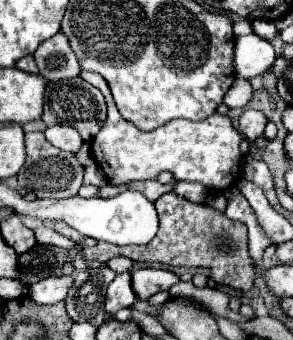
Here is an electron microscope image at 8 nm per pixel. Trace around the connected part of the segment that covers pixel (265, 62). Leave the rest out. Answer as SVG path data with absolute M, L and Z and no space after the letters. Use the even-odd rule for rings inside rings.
M239 36L235 42L235 74L253 78L267 72L275 62L275 50L259 50L259 36Z

